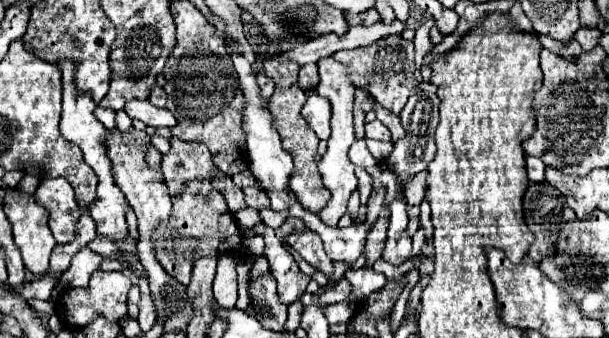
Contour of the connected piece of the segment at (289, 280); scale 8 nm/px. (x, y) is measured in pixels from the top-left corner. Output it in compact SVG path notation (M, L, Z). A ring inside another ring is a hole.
M261 224L255 228L253 234L261 234L265 238L265 256L269 260L271 274L277 282L277 292L279 298L285 306L297 302L301 294L305 292L307 284L311 282L311 276L305 276L289 250L283 246L281 238L275 236L275 230L267 224Z

